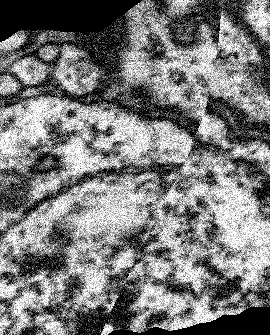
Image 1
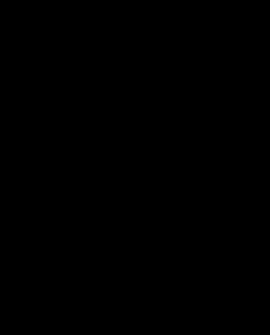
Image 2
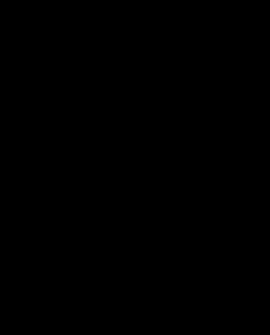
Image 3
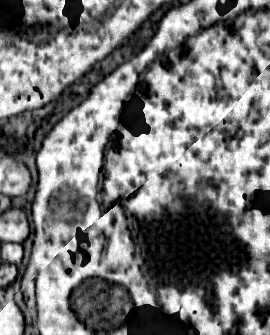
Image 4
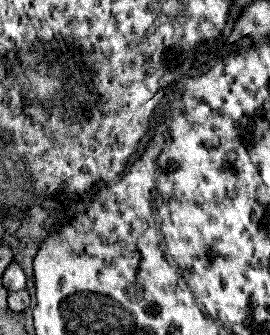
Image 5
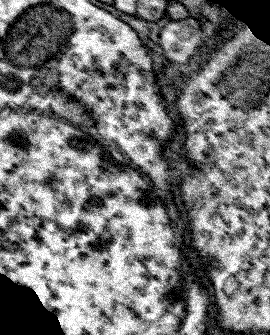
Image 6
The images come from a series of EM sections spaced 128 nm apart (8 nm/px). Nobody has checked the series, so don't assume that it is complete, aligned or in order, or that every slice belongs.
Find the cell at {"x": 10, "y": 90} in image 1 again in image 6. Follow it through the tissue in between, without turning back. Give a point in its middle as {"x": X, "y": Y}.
{"x": 124, "y": 0}

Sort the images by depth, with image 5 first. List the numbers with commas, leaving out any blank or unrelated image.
5, 6, 1, 4

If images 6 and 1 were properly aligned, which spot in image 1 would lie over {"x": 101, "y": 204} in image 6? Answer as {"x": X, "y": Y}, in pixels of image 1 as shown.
{"x": 136, "y": 231}

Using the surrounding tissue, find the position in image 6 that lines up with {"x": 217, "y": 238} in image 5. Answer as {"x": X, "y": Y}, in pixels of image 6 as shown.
{"x": 29, "y": 178}

